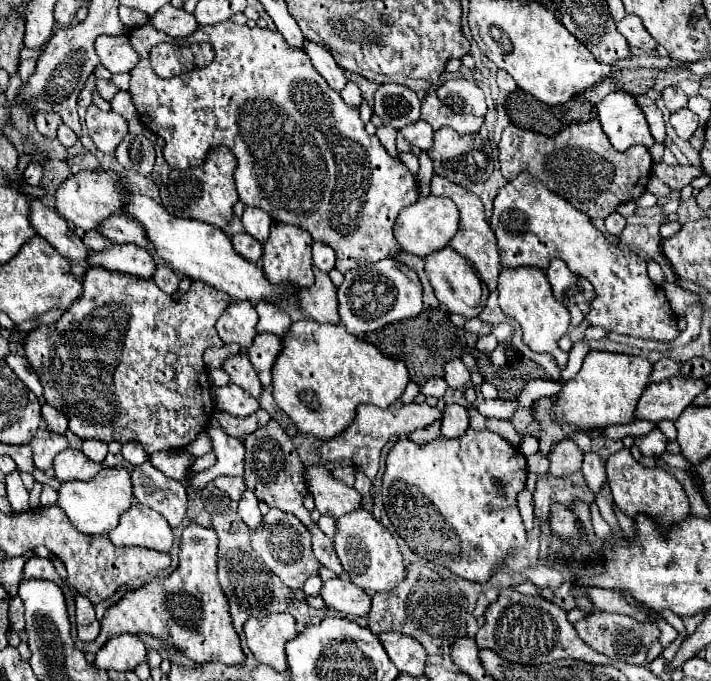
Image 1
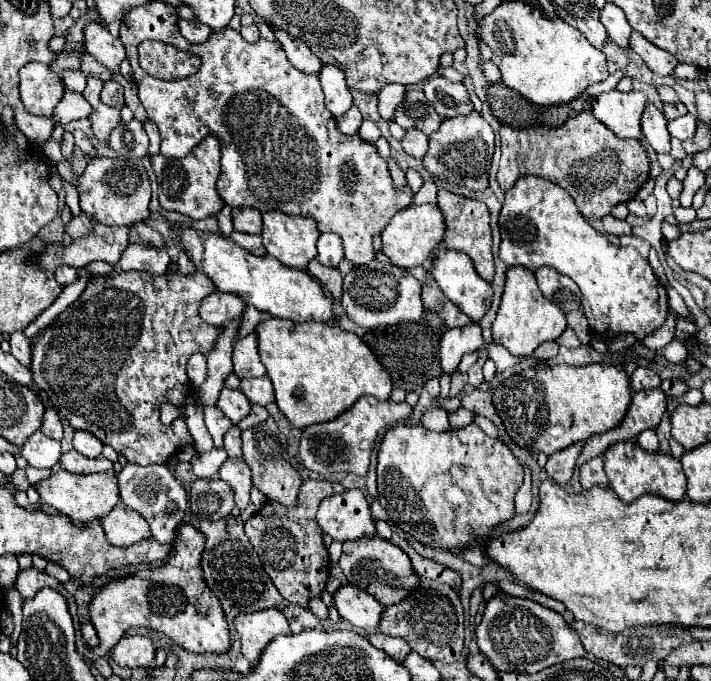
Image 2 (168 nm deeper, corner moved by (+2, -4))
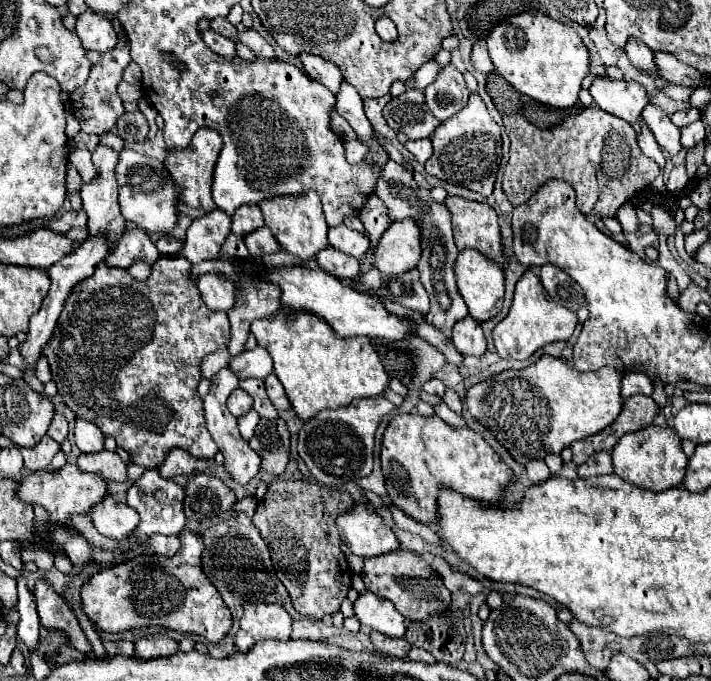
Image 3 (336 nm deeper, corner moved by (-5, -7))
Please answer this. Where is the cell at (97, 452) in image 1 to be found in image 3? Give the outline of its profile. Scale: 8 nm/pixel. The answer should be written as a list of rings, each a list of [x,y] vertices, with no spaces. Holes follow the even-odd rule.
[[[76,418],[76,428],[74,428],[74,440],[80,452],[100,452],[104,450],[104,434],[98,430],[96,424],[84,418]]]

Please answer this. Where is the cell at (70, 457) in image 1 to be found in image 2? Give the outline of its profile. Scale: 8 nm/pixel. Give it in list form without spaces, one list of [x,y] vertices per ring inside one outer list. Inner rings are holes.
[[[67,451],[61,455],[59,459],[61,469],[69,471],[69,473],[77,473],[77,475],[87,475],[87,473],[101,473],[101,471],[111,471],[111,461],[107,461],[103,455],[99,455],[97,459],[89,459],[85,455],[81,455],[79,451]]]

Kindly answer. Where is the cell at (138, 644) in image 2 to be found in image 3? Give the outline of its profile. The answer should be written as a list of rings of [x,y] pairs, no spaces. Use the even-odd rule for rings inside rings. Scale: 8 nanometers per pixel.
[[[168,636],[142,638],[136,642],[136,654],[140,654],[140,658],[158,658],[158,656],[170,656],[176,652],[178,652],[178,642]]]

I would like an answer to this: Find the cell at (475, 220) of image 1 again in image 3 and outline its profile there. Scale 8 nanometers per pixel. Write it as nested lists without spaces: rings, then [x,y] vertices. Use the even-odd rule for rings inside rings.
[[[448,196],[446,206],[452,212],[452,228],[458,250],[476,248],[496,264],[504,264],[498,216],[492,206]]]

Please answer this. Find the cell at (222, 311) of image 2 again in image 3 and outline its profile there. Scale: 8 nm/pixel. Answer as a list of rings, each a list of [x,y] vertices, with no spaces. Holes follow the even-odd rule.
[[[200,274],[196,278],[196,288],[204,298],[204,304],[210,310],[224,310],[228,312],[234,302],[234,286],[226,274]]]

